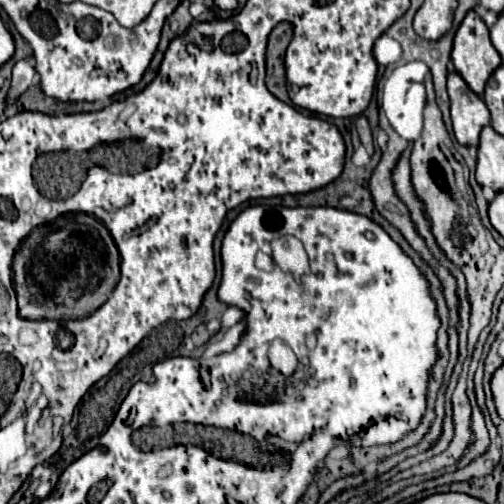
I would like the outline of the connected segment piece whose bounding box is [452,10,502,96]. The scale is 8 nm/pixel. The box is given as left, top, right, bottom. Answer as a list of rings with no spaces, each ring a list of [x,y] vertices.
[[[474,10],[464,16],[462,24],[454,34],[452,62],[456,72],[480,96],[490,74],[502,64],[498,50],[494,50],[490,42],[490,34],[484,20]]]

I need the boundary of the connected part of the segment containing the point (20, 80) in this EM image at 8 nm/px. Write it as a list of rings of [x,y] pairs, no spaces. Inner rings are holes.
[[[26,58],[18,60],[18,62],[14,64],[14,70],[12,70],[12,86],[10,86],[8,100],[18,98],[18,96],[20,96],[20,94],[30,86],[30,84],[32,84],[34,76],[36,76],[34,66],[30,66]]]

